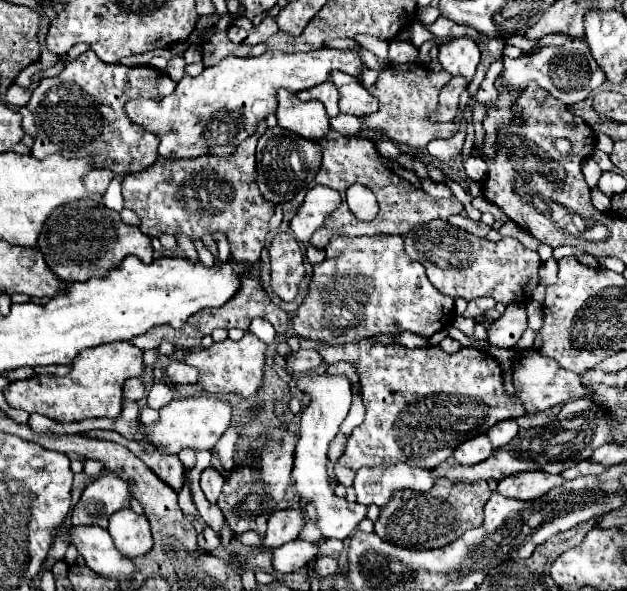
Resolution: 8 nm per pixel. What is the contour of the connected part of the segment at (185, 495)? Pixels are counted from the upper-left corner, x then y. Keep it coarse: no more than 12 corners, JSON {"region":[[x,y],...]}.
{"region":[[187,474],[185,482],[179,490],[179,506],[185,514],[199,516],[197,508],[191,500],[191,490],[187,488]]}

